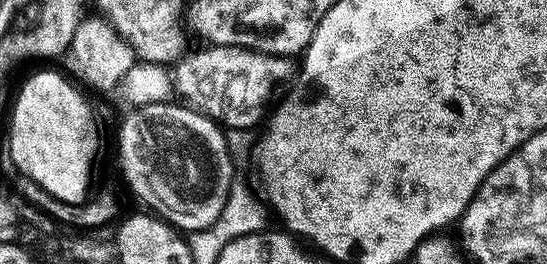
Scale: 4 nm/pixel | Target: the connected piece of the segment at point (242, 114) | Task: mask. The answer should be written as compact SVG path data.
M213 44L203 46L200 52L188 51L174 65L173 86L190 107L210 116L224 129L247 130L243 128L251 128L259 119L264 119L263 107L272 103L271 95L275 87L283 83L286 85L296 75L296 65L291 63L293 60L290 56L275 56L241 46Z

